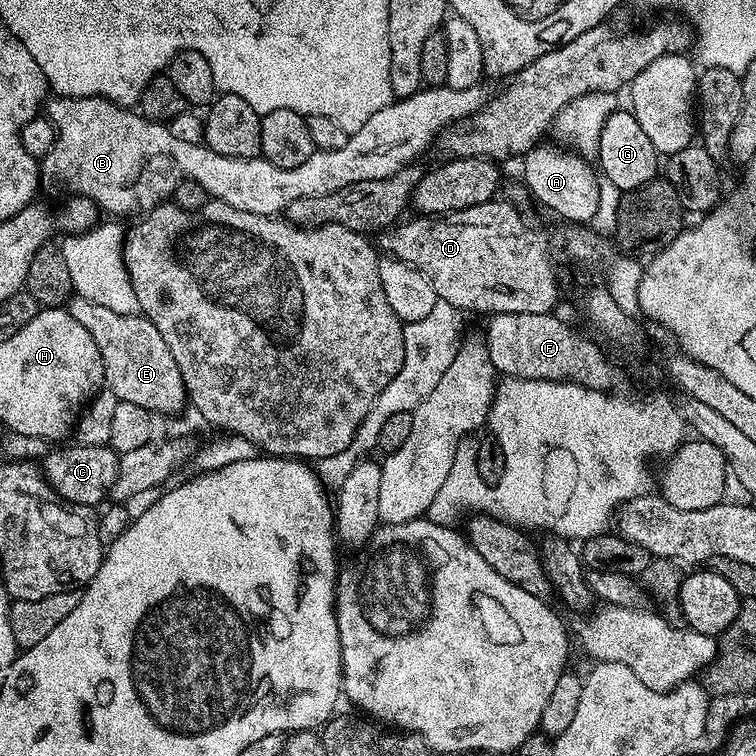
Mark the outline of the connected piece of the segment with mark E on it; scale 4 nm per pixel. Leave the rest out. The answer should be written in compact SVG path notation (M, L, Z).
M73 295L67 301L68 312L83 328L90 330L102 354L104 386L116 400L131 402L151 413L172 416L185 409L187 391L178 364L163 341L158 328L143 314L119 315L85 296Z

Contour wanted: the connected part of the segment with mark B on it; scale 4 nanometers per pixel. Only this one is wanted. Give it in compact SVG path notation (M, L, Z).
M480 84L470 86L470 90L454 90L447 86L424 86L412 96L401 96L392 103L382 106L357 132L349 135L346 146L338 146L338 150L317 150L298 166L283 168L274 166L274 162L260 156L227 156L210 150L201 142L181 142L170 134L167 123L158 120L147 120L139 111L129 110L125 105L116 104L104 96L66 96L52 98L47 101L46 115L56 127L54 146L42 158L42 172L45 177L60 180L65 193L73 196L85 196L96 203L97 208L105 213L113 212L113 217L124 218L131 212L146 214L151 208L165 203L175 197L176 188L183 180L193 180L206 190L214 200L226 202L226 206L234 206L234 210L246 210L246 214L262 214L274 216L283 213L298 198L314 198L322 194L334 194L334 190L342 190L358 182L370 182L378 178L390 178L390 174L398 174L398 170L415 165L416 160L428 147L437 143L438 137L451 124L458 123L468 116L474 115L489 103L490 96L483 92Z

